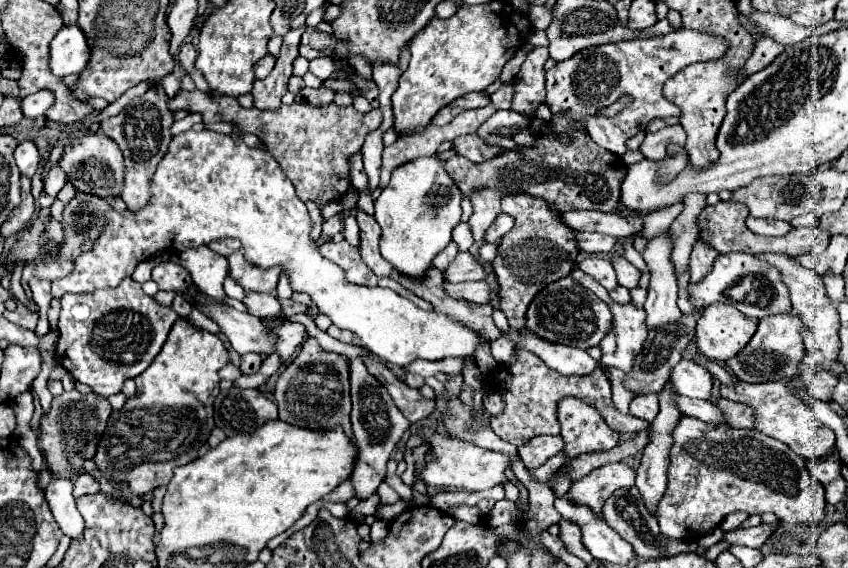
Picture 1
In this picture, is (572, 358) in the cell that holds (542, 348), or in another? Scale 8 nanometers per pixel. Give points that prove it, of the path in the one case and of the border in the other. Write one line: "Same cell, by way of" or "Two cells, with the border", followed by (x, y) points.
Same cell, by way of (559, 360)

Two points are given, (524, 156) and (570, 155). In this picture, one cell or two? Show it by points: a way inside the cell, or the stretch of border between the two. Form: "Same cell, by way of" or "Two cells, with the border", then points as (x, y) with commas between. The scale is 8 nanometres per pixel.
Same cell, by way of (548, 150)

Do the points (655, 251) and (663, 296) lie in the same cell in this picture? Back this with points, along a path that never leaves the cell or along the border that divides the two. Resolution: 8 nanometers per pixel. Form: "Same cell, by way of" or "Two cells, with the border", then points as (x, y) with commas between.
Same cell, by way of (666, 274)

